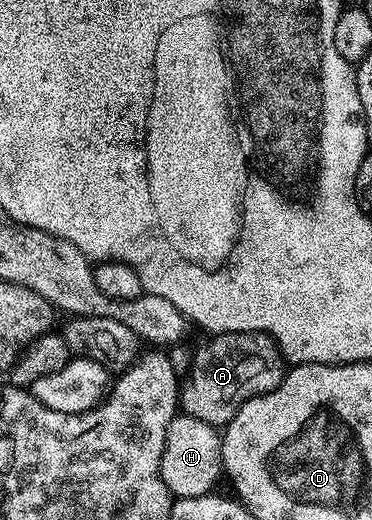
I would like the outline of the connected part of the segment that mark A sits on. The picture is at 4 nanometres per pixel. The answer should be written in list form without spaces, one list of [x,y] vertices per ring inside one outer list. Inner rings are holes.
[[[216,333],[194,350],[191,369],[181,385],[181,409],[201,423],[226,427],[249,399],[283,382],[285,358],[274,337],[265,333]]]

